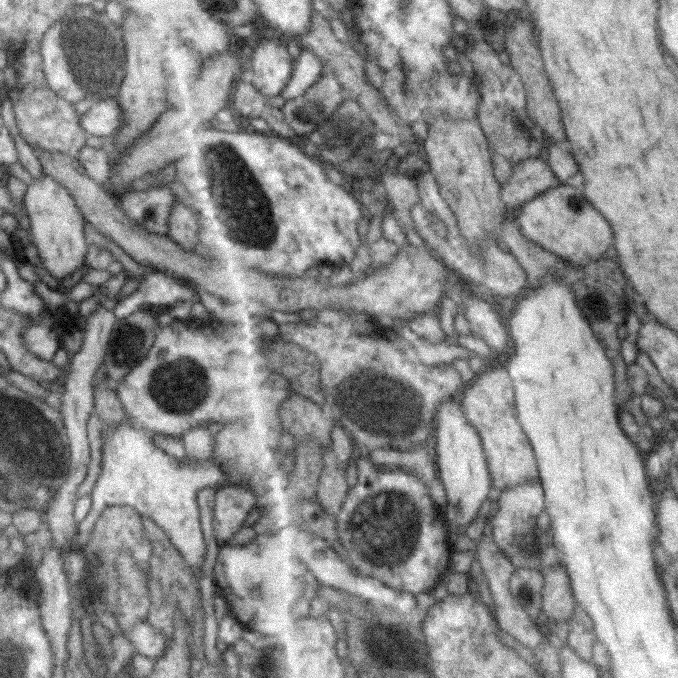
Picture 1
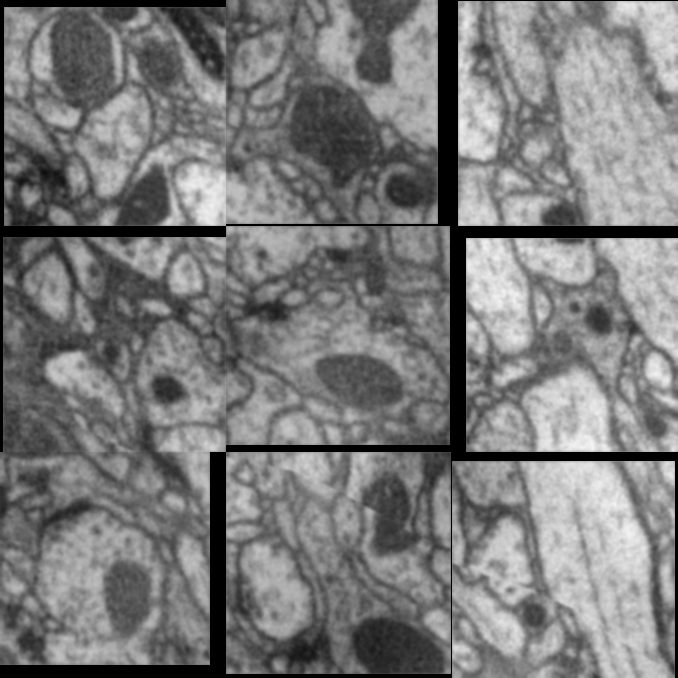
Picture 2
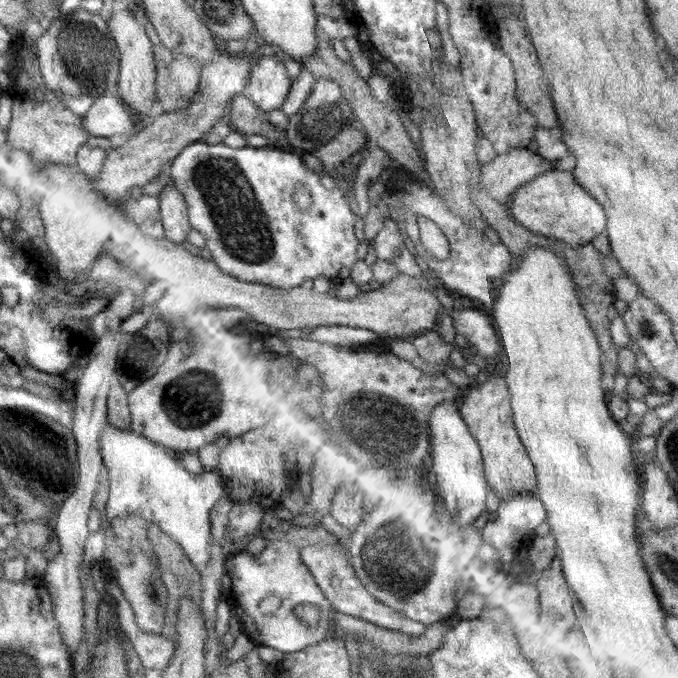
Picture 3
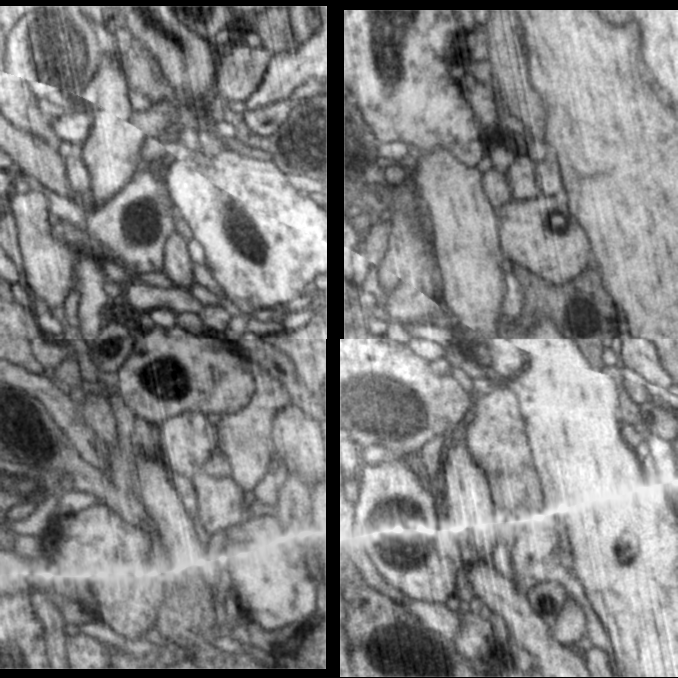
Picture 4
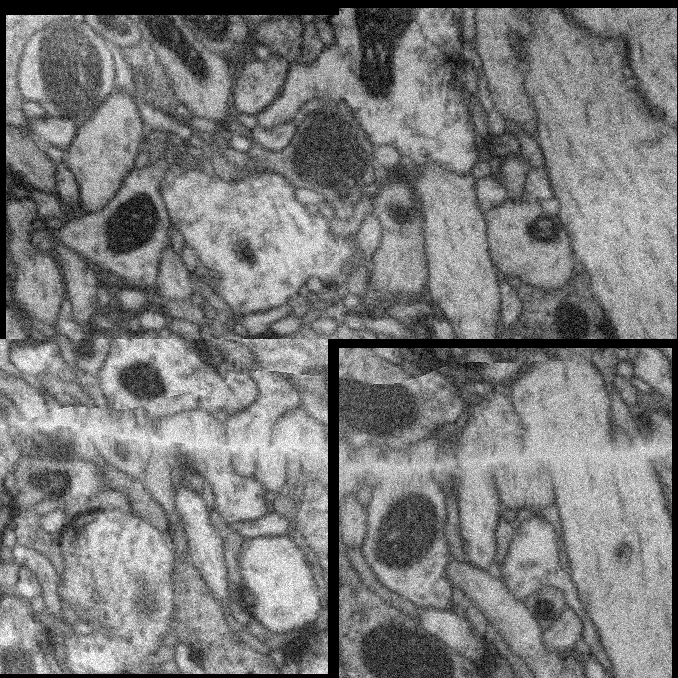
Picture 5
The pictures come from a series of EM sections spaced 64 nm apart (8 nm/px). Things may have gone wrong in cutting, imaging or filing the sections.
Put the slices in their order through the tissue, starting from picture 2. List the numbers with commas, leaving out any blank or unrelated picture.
2, 5, 4, 1, 3

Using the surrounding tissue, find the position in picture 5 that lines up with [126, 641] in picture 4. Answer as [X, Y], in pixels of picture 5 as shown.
[132, 641]

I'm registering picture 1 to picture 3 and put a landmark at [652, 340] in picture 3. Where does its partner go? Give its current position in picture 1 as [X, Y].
[664, 355]

